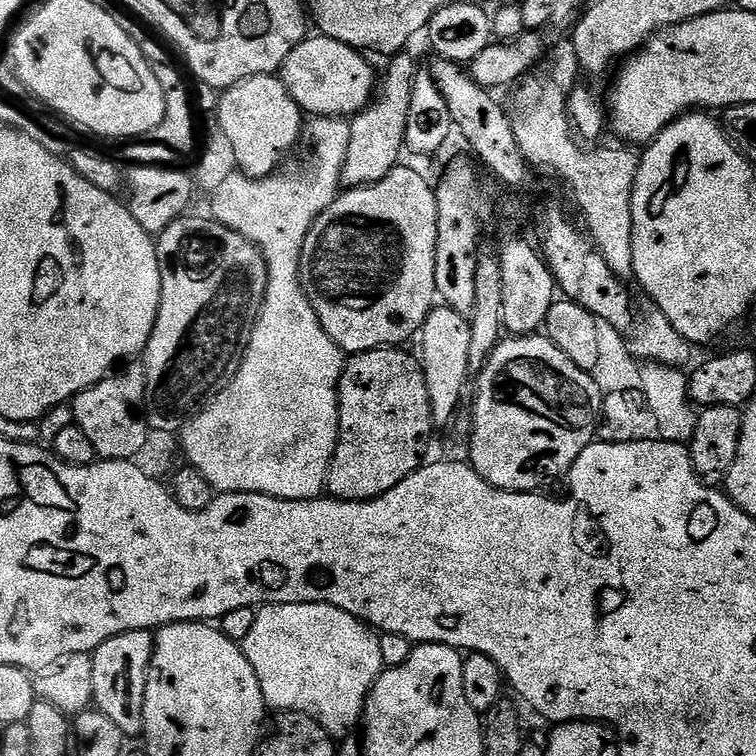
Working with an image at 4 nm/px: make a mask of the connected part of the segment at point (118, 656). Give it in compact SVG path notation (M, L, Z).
M130 630L126 634L118 634L114 638L102 642L102 646L98 646L95 652L91 653L94 662L94 694L92 695L92 702L95 711L106 714L106 718L110 718L110 722L114 722L114 726L118 726L118 730L122 730L125 737L128 738L132 738L132 736L139 737L144 730L146 678L150 670L155 645L156 637L151 631Z

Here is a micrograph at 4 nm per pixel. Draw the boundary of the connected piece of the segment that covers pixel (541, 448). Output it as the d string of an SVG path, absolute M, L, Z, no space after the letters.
M533 334L501 339L499 346L492 351L483 368L479 369L478 376L480 376L480 385L476 388L476 424L474 420L470 428L470 437L472 436L470 463L476 473L495 488L501 488L507 492L540 492L548 490L555 480L563 481L574 466L574 462L578 462L582 450L586 450L586 446L593 443L598 436L598 425L602 419L601 394L592 380L592 374L583 372L581 368L574 366L574 362L570 362L570 358L566 358L566 354L562 354L562 350L558 350L558 346L554 346L554 342L550 342L547 335Z

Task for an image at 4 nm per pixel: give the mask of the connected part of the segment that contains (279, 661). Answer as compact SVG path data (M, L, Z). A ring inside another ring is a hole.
M270 604L261 607L254 618L254 627L250 629L249 636L242 641L242 647L250 666L254 666L254 674L258 674L258 686L262 686L265 705L269 709L276 708L277 713L300 712L304 716L309 716L314 724L320 728L325 728L328 735L333 738L348 736L355 728L357 731L364 715L364 703L367 702L376 679L385 669L382 662L382 650L380 649L380 636L364 621L359 620L357 616L346 614L346 610L338 610L329 604Z

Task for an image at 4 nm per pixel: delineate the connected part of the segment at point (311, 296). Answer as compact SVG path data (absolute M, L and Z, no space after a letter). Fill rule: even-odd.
M398 166L382 182L374 182L365 188L349 188L341 191L335 202L312 224L310 234L306 234L306 242L300 255L300 284L308 296L310 306L314 306L314 314L318 314L318 322L322 322L322 330L330 334L330 338L345 354L369 352L375 348L391 348L407 345L407 340L419 333L426 322L430 310L437 303L436 291L436 247L438 246L438 202L433 185L420 172L412 168Z

